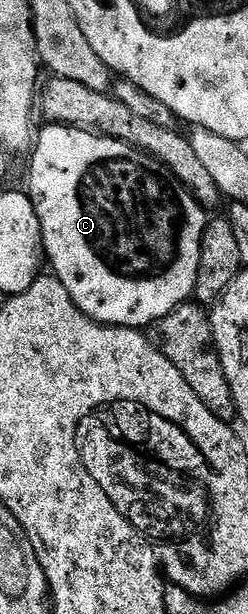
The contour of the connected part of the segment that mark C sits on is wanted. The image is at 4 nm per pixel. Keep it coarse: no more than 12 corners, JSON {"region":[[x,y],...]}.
{"region":[[45,126],[26,194],[95,323],[196,294],[209,212],[150,155]]}

